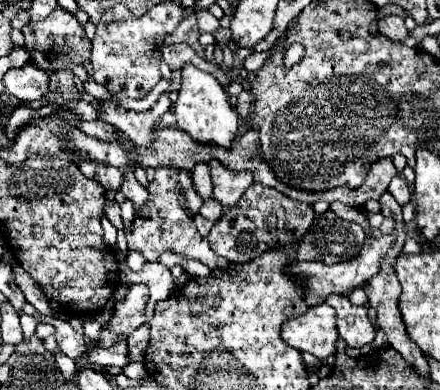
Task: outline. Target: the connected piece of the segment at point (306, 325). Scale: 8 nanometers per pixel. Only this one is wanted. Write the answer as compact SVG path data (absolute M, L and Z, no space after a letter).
M320 303L310 307L300 317L290 317L282 325L282 339L298 349L326 359L334 355L334 345L338 339L334 307Z

